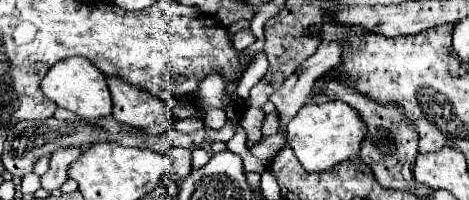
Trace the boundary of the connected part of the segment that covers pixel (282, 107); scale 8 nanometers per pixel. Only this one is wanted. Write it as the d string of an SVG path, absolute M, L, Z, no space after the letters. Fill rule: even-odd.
M332 41L332 43L320 43L318 51L308 57L294 75L290 75L284 85L270 95L270 101L274 103L281 122L278 131L286 133L286 123L298 113L298 109L306 103L306 99L312 93L312 87L318 77L322 77L328 69L332 69L336 63L340 63L344 43Z

